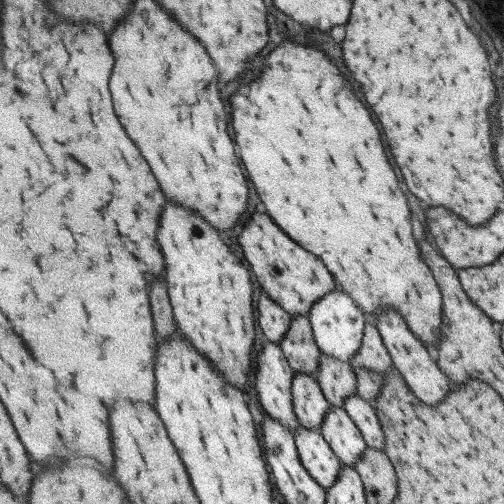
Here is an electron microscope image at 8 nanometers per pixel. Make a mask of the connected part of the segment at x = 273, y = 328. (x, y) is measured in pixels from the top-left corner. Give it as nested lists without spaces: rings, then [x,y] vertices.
[[[260,295],[258,324],[270,342],[279,342],[285,337],[291,325],[292,316],[282,306],[278,306],[268,295]]]

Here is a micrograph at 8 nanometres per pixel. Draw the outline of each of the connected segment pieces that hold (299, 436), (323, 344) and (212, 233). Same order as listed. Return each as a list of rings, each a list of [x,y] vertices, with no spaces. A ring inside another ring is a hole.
[[[300,425],[294,436],[300,462],[308,475],[324,489],[331,488],[340,475],[341,463],[323,437],[320,427]]]
[[[336,282],[332,292],[317,300],[309,310],[307,317],[319,350],[344,363],[351,362],[361,347],[367,317],[357,307],[352,297],[348,296],[347,292],[341,288],[340,284]]]
[[[170,202],[158,226],[158,244],[168,264],[166,282],[177,330],[223,378],[247,394],[255,337],[252,282],[250,272],[235,256],[226,236],[198,214],[186,212],[185,206],[180,208]]]

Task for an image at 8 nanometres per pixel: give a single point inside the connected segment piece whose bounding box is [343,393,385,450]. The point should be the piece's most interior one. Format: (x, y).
(363, 413)

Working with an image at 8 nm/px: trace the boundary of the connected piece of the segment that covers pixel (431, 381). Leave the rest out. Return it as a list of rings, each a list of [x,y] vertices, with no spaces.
[[[382,310],[382,314],[380,312],[375,314],[373,323],[379,330],[384,346],[388,349],[393,366],[399,370],[411,393],[424,404],[442,402],[452,388],[450,379],[440,372],[437,362],[430,357],[427,347],[415,337],[411,330],[408,330],[402,316],[395,310],[390,310],[390,312]]]

